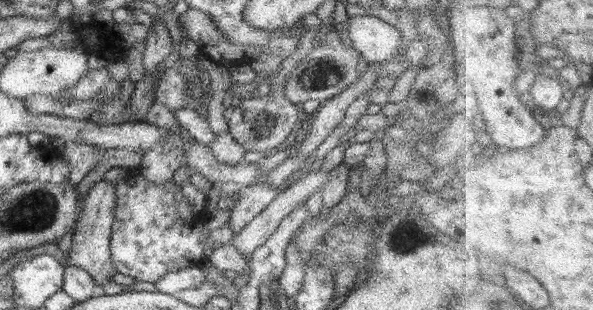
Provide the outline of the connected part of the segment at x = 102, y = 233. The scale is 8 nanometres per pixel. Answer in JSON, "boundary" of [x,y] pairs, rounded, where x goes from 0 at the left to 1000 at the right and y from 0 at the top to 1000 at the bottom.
{"boundary":[[[174,577],[159,590],[159,603],[148,616],[148,629],[140,648],[133,710],[126,726],[125,761],[121,761],[121,797],[115,819],[116,852],[150,874],[165,919],[184,910],[196,881],[184,803],[185,735],[192,719],[196,639],[192,587]]]}

